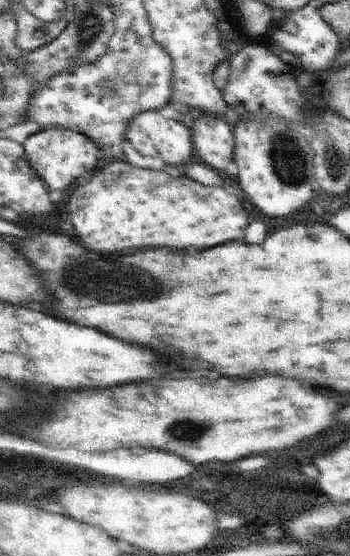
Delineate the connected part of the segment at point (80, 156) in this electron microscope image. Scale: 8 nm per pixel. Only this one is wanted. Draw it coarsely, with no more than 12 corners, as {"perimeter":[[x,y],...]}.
{"perimeter":[[41,130],[23,146],[55,196],[97,169],[99,149],[85,134]]}

